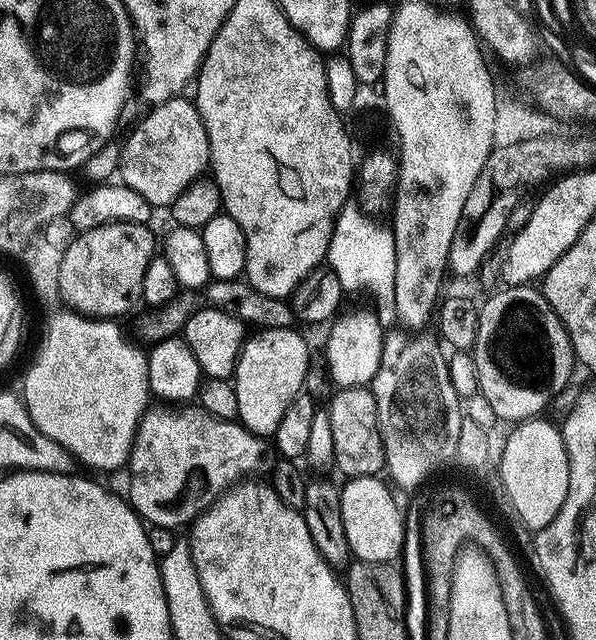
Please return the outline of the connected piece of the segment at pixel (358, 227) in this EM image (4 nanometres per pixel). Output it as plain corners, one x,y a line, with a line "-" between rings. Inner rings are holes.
350,202
341,207
337,216
335,230
331,234
331,246
327,257
327,268
339,278
344,291
361,292
364,288
375,288
381,292
381,298
376,307
381,310
381,316
389,320
389,316
397,313
393,295
395,294
395,246
393,234
388,227
375,224
365,210
356,203

